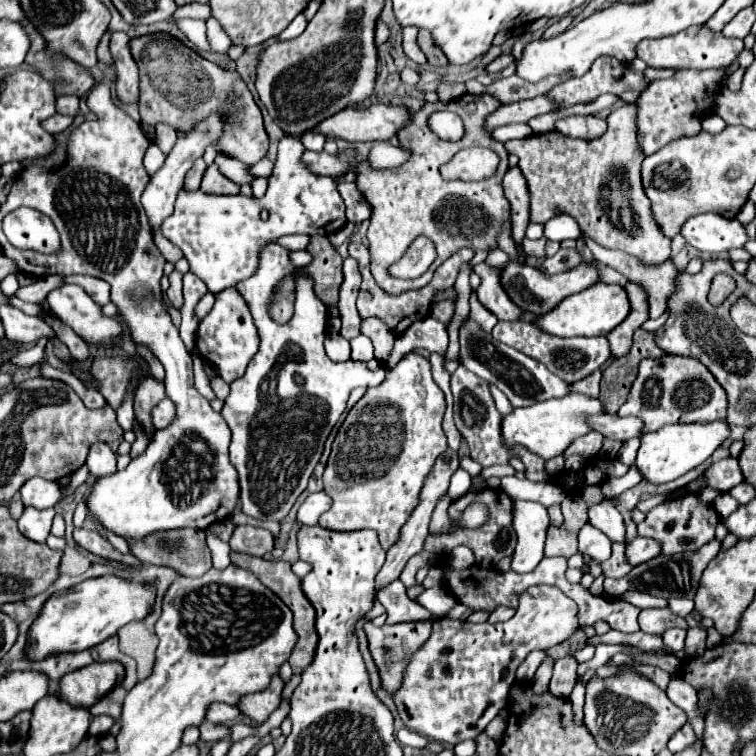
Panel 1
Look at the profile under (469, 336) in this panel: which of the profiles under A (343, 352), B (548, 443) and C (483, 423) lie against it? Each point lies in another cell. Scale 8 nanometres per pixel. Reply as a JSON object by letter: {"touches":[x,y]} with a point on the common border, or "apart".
{"A":"apart","B":{"touches":[540,401]},"C":{"touches":[474,373]}}

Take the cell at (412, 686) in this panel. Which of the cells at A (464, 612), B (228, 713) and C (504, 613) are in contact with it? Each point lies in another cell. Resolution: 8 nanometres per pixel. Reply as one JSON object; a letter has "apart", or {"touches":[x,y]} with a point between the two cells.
{"A":{"touches":[455,619]},"B":"apart","C":{"touches":[503,620]}}

